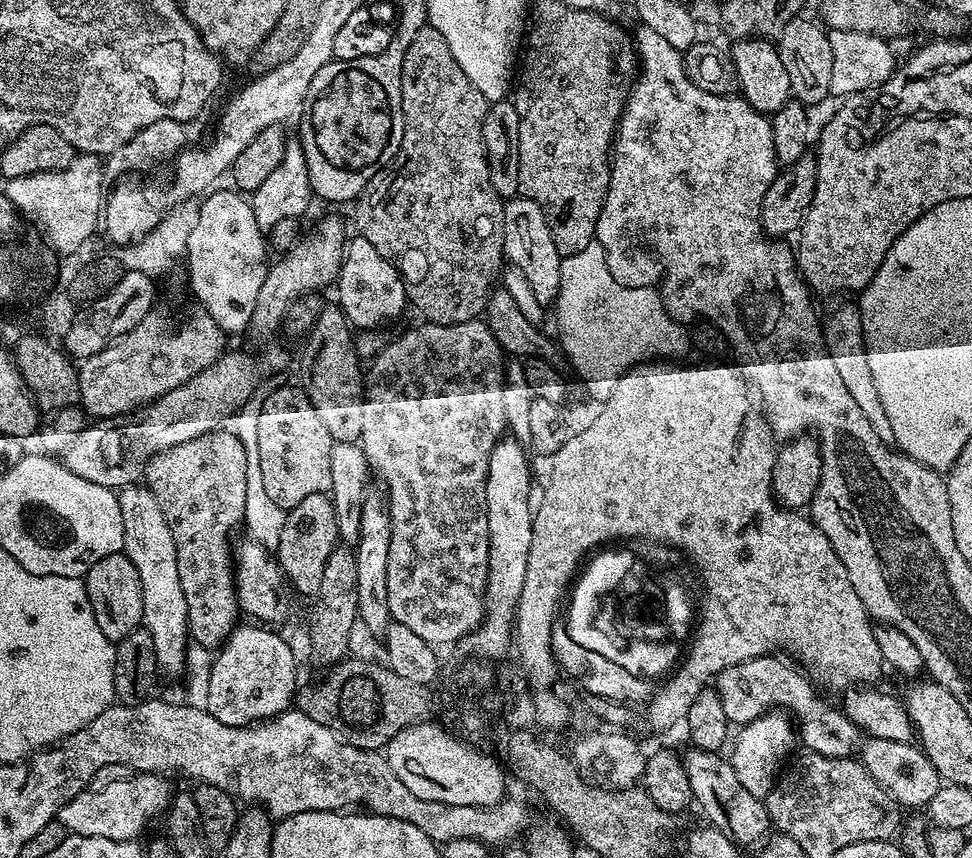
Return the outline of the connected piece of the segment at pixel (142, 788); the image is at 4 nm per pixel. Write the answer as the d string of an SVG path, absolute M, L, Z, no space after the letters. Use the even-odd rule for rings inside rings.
M142 772L139 774L128 774L125 780L112 780L109 784L104 784L101 788L97 786L89 787L87 790L79 792L74 798L70 798L70 802L66 802L66 806L62 806L58 817L58 824L65 829L65 833L73 836L93 836L94 838L110 838L111 840L130 840L135 841L136 836L140 836L144 832L144 827L151 820L156 820L165 815L168 811L168 805L174 799L174 791L172 792L172 784L167 775L158 772Z

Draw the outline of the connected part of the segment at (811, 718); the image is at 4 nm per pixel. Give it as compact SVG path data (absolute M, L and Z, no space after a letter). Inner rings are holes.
M776 654L759 656L753 660L747 660L741 664L730 666L726 670L722 670L714 677L714 691L720 696L722 702L722 710L726 710L726 718L729 725L743 726L754 722L759 716L766 715L773 710L783 710L794 721L795 727L798 729L799 743L804 743L809 753L833 757L851 757L857 751L858 745L862 740L862 732L854 724L847 719L839 707L831 708L824 700L816 697L814 689L808 685L809 677L803 671L795 672L791 668L791 663L783 664L781 657Z

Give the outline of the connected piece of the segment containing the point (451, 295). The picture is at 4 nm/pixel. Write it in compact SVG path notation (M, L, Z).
M431 26L418 30L418 34L414 34L414 42L410 42L410 50L406 50L406 58L402 66L402 114L404 115L402 146L396 157L381 172L374 174L374 178L370 178L370 182L360 191L354 204L356 207L355 231L364 236L366 242L370 242L374 250L378 250L378 254L382 254L398 269L404 280L407 303L411 307L413 304L424 315L421 317L429 324L461 324L467 320L477 319L487 309L488 295L493 292L506 260L504 254L505 201L496 193L490 182L490 170L482 138L482 122L488 113L489 103L489 100L482 98L478 86L474 86L474 82L470 82L470 78L462 74L462 66L454 62L454 54L450 54L450 46L446 46L446 38L442 38L442 34L438 34L438 30L434 30Z

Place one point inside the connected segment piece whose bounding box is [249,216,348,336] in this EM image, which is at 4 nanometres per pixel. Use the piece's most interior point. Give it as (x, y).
(314, 263)

